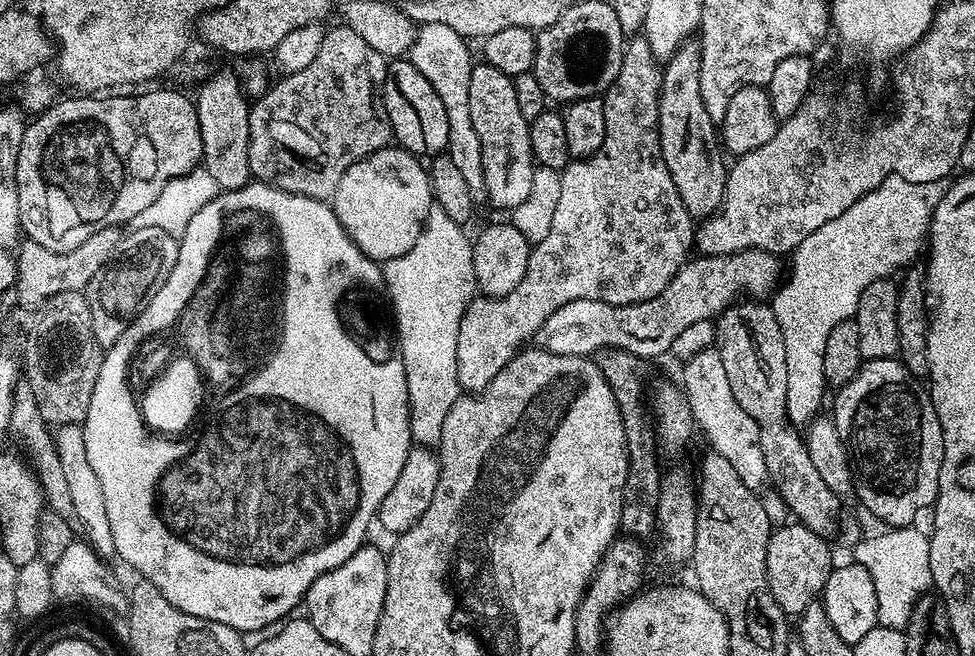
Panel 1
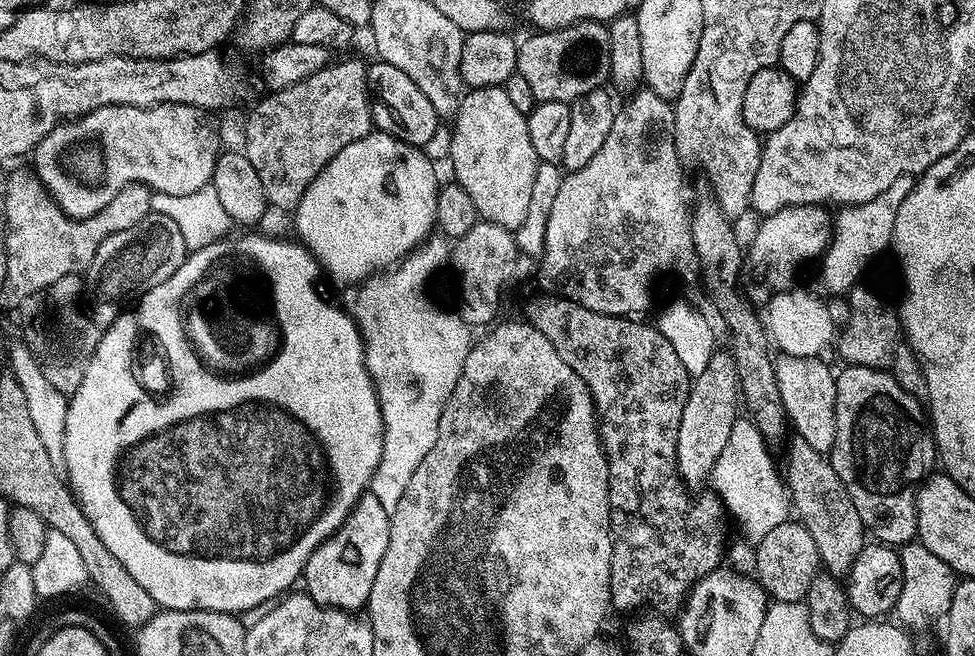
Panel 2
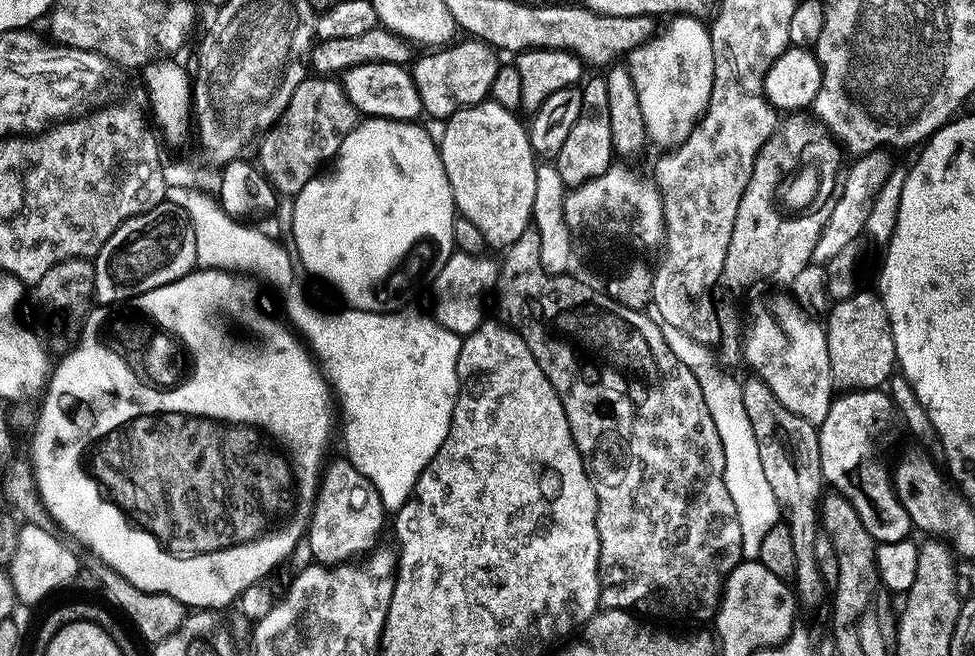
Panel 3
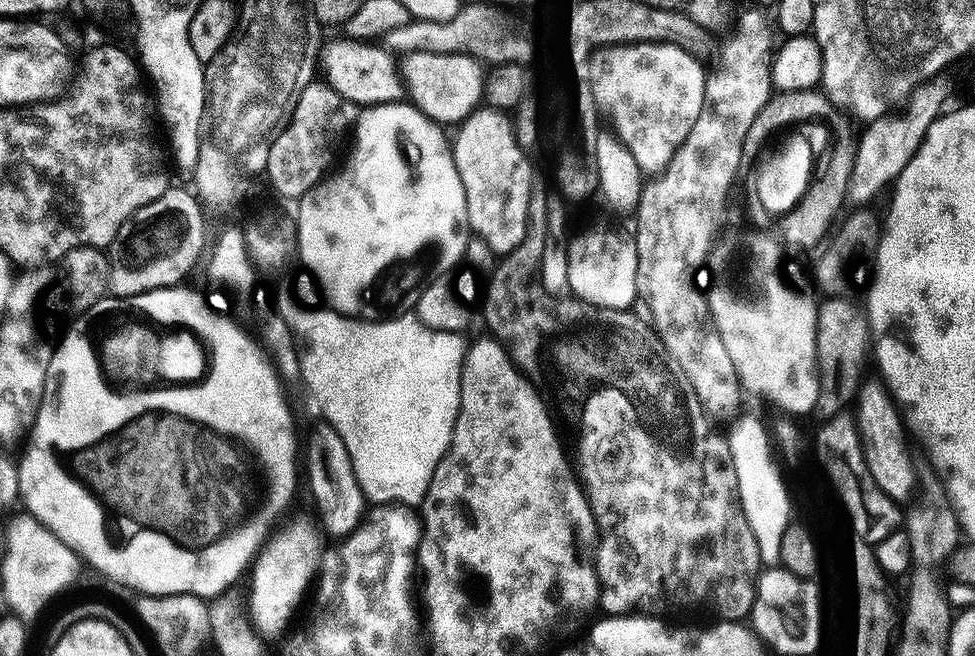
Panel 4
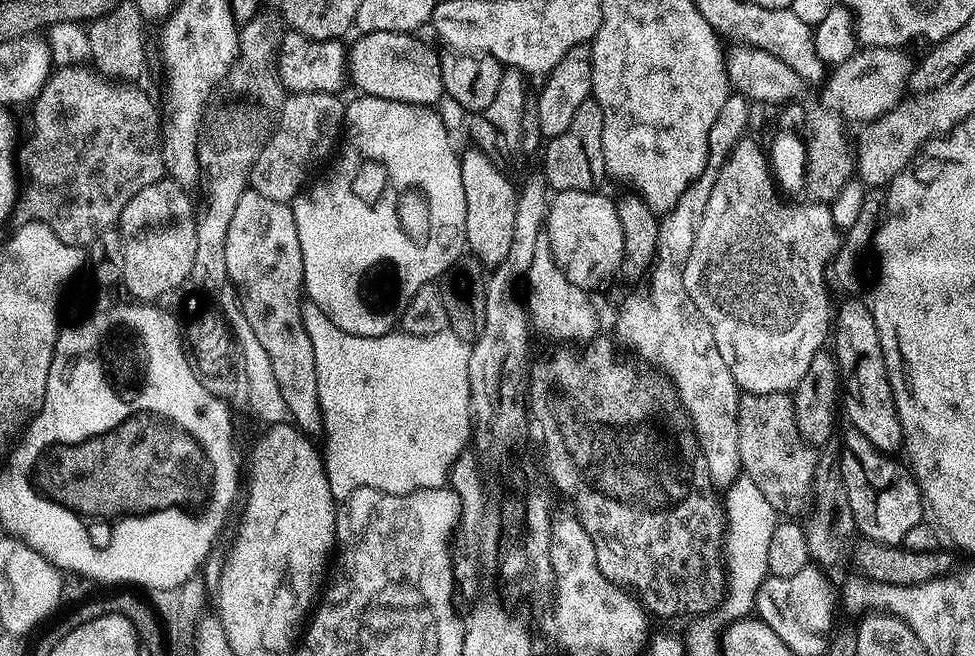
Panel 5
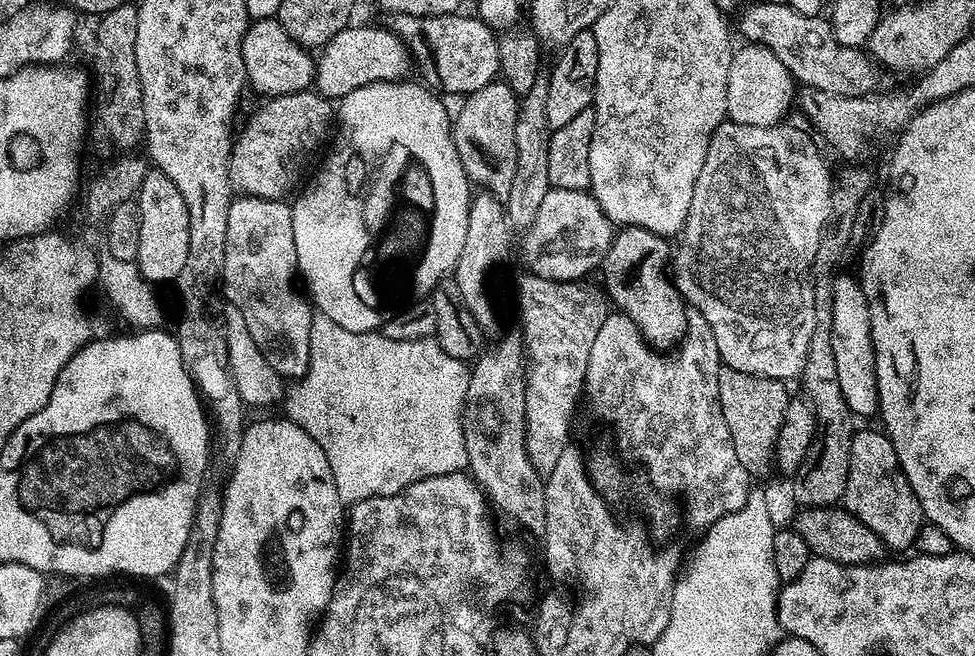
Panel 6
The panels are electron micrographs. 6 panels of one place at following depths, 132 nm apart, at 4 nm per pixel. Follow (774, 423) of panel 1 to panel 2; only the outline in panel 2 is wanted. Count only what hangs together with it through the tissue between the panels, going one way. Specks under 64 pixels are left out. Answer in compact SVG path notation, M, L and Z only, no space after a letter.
M793 435L787 444L782 476L791 497L791 511L795 519L810 532L810 538L814 538L820 563L825 569L851 568L854 558L858 558L864 548L866 533L842 478L838 478L831 459L825 453L814 450L814 446L809 446L806 438Z

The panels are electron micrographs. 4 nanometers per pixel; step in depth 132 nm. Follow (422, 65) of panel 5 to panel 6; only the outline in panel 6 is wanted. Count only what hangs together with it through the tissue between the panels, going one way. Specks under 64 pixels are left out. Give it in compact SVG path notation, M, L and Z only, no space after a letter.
M387 27L344 28L324 45L316 60L315 91L329 98L343 98L362 86L377 84L383 80L403 81L408 71L413 71L414 61L408 55L408 47Z

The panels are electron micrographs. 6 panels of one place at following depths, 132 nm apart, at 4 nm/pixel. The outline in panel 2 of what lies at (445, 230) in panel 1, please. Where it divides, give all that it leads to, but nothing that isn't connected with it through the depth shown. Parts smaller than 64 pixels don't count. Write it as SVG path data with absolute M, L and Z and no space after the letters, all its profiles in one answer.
M439 234L429 235L423 244L419 244L408 253L399 264L368 277L355 289L356 292L346 303L346 311L360 330L364 338L364 361L372 380L376 383L376 393L380 395L380 409L384 422L384 445L382 458L372 475L370 490L378 502L391 514L398 506L406 485L414 470L418 470L418 462L430 454L434 442L438 438L438 422L442 418L442 410L454 394L454 386L458 386L458 378L462 374L462 366L466 366L466 354L474 343L473 329L464 323L455 311L439 308L428 297L428 283L432 275L448 263L450 244Z

